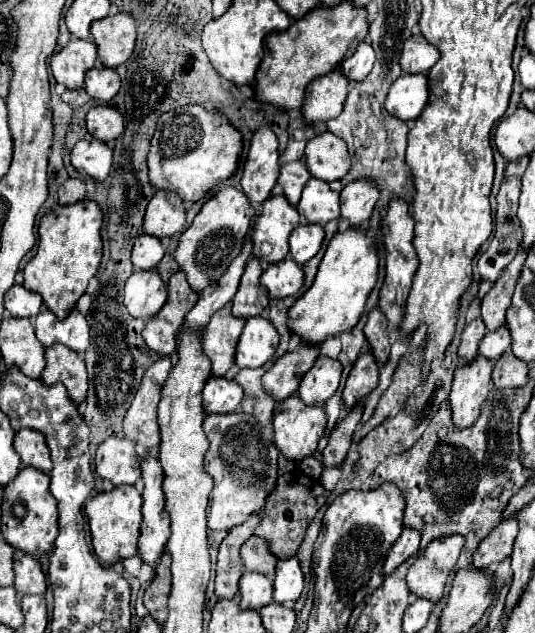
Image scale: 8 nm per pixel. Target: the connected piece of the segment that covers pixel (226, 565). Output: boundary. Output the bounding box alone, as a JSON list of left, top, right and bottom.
[215,516,259,598]

